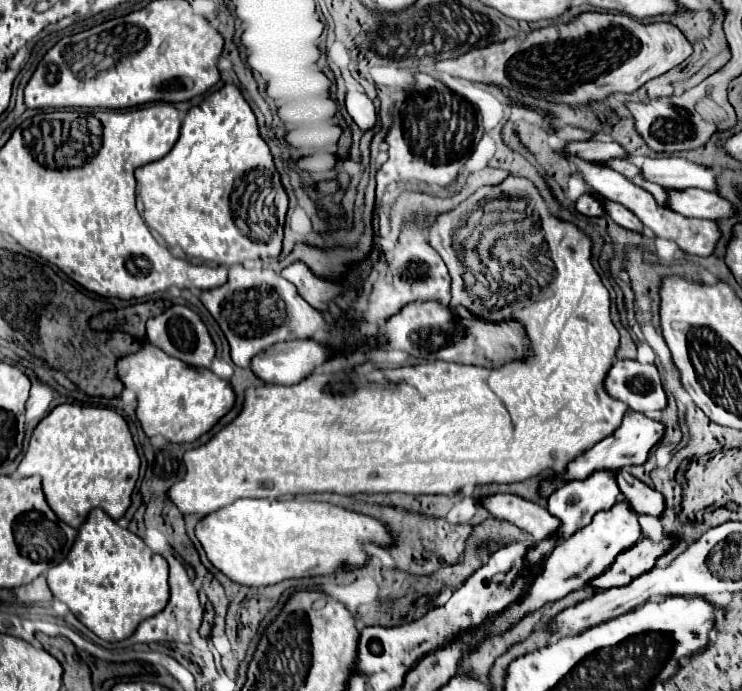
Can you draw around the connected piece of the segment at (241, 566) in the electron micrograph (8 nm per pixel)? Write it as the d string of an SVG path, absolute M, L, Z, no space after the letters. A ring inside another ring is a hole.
M238 499L206 515L194 533L208 561L234 583L248 587L328 575L342 563L354 569L366 561L364 543L378 547L394 543L388 527L372 517L330 503L298 499Z

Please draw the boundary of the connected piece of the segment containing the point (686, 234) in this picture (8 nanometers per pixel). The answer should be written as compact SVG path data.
M574 159L574 163L578 165L578 173L582 175L582 179L586 181L586 185L604 195L606 199L612 199L616 203L622 203L624 207L628 207L640 221L644 227L648 227L654 235L658 237L664 237L664 239L670 239L674 241L684 253L688 255L694 255L694 257L708 257L720 237L718 233L718 227L714 221L708 221L708 219L692 219L692 217L684 217L668 207L662 207L656 203L656 199L642 187L638 187L636 183L632 183L630 179L626 179L622 173L616 173L614 169L608 169L604 165L596 165L596 163L590 163L590 161L582 161L582 159Z

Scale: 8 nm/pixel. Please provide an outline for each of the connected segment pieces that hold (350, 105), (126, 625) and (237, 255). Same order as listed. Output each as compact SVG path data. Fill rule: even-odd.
M348 91L346 109L348 109L348 113L352 115L352 119L356 121L356 125L362 131L370 131L376 125L378 115L376 115L374 103L364 93L360 93L360 91Z
M100 509L90 511L88 519L78 529L78 537L66 561L50 567L46 573L46 579L48 579L48 587L54 599L66 603L68 609L76 615L76 619L82 621L92 633L96 633L104 641L128 639L138 627L138 623L160 613L170 597L170 589L166 581L168 579L166 559L160 553L152 553L152 549L148 549L138 535L130 533L128 529L118 527L116 521Z
M224 85L222 89L208 95L200 105L192 107L182 121L180 137L172 151L158 161L138 167L135 170L135 178L136 191L146 207L144 221L152 229L156 229L170 247L180 247L186 255L216 265L234 265L244 263L246 259L270 259L282 253L282 225L288 209L288 197L272 165L270 149L258 133L256 117L236 85ZM256 173L264 173L274 191L278 193L278 197L272 203L274 219L270 221L274 223L262 225L262 219L250 219L246 213L246 203L250 203L250 187L242 183L248 183L250 179L256 181Z

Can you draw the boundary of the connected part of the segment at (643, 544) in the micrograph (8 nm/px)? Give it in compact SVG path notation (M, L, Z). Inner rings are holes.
M664 537L660 543L652 539L640 539L628 551L622 551L602 575L588 581L586 587L596 589L596 591L606 591L610 587L628 585L632 579L650 571L654 567L656 557L666 553L674 543L676 543L674 537Z

